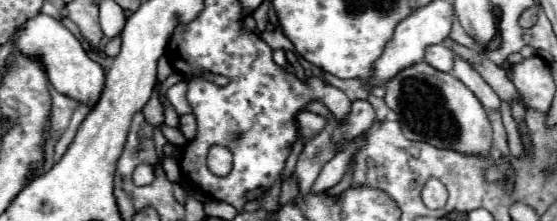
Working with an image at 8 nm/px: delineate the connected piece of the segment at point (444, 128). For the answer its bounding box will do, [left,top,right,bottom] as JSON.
[385,62,493,156]

